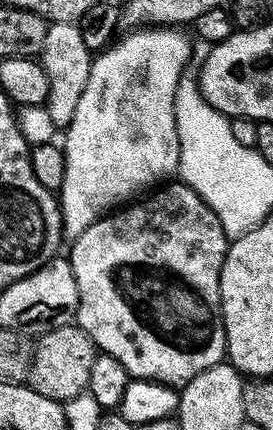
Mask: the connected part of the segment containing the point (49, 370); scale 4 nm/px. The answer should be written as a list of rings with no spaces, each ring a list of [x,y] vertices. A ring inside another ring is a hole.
[[[73,322],[45,332],[35,341],[32,350],[32,365],[26,381],[29,388],[51,400],[65,402],[86,392],[90,382],[90,366],[98,354],[96,343]],[[40,340],[40,341],[39,341]]]

